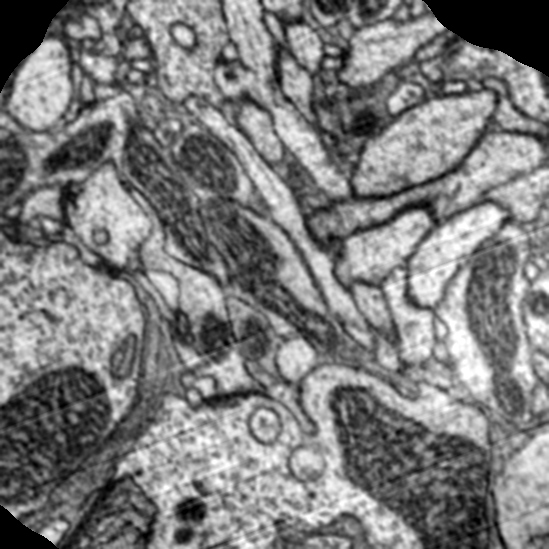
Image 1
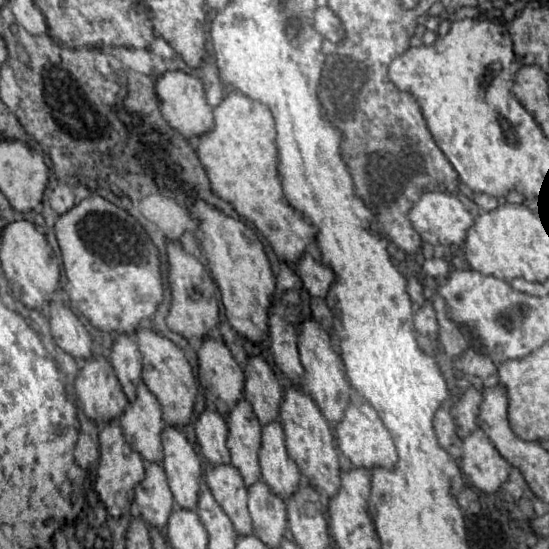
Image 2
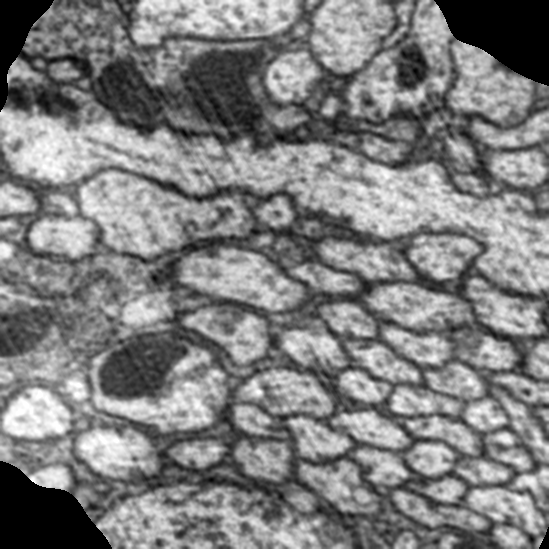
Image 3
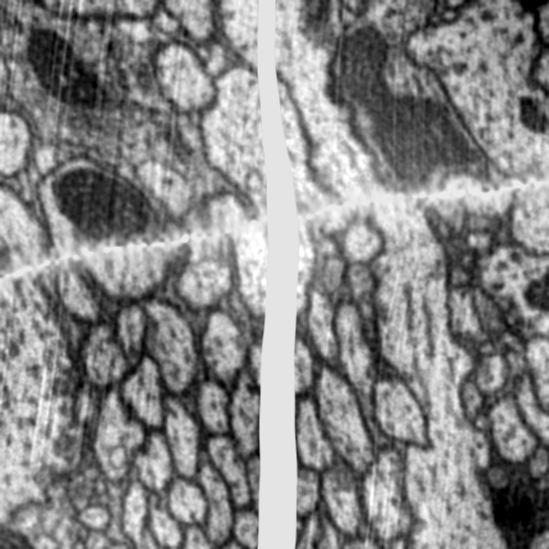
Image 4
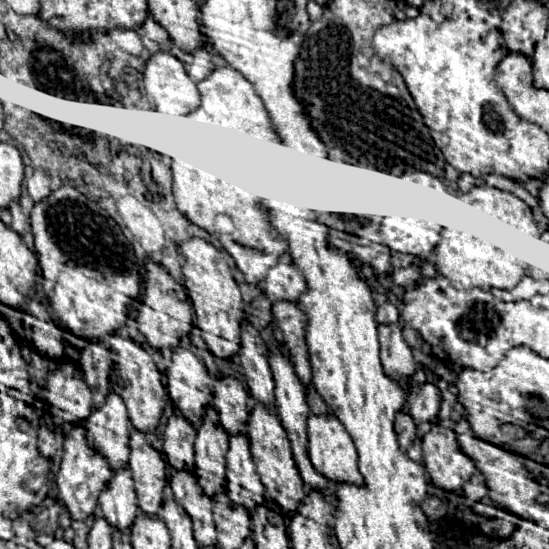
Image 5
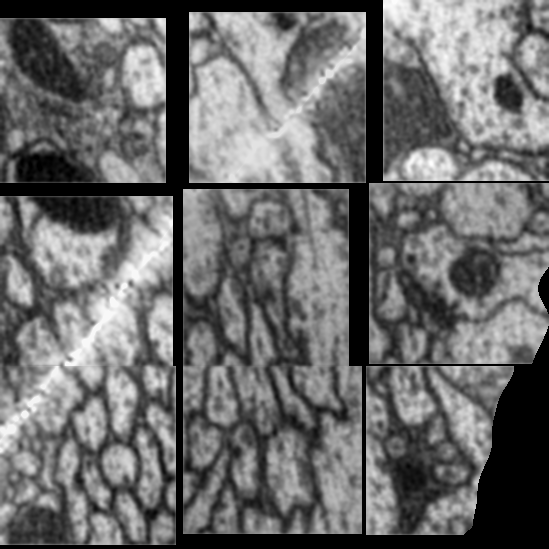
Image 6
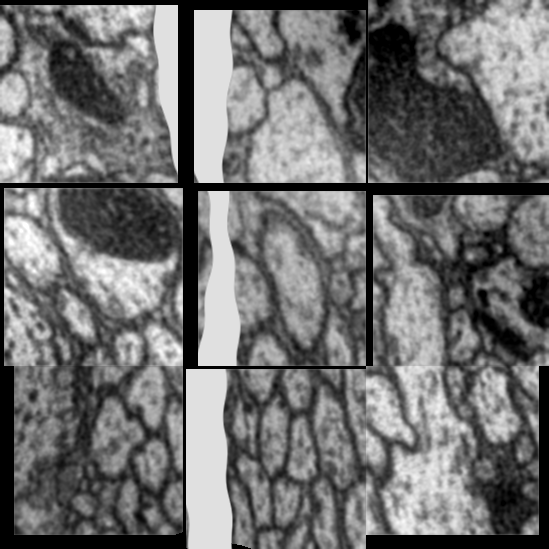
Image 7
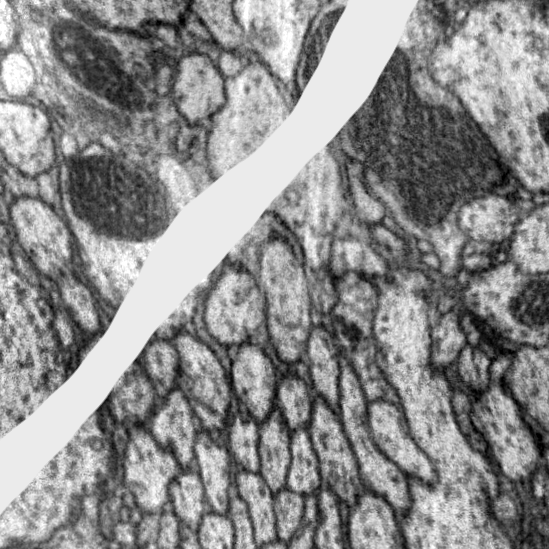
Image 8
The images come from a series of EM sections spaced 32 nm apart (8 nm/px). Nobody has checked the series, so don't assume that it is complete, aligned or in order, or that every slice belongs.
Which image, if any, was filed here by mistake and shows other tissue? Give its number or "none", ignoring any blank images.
1

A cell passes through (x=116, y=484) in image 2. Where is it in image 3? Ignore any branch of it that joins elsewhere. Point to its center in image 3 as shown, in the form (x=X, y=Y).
(x=335, y=482)

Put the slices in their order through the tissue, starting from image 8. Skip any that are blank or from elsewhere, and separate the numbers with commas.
8, 7, 6, 5, 4, 3, 2

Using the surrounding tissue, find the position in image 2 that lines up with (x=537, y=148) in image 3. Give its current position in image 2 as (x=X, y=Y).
(x=508, y=466)

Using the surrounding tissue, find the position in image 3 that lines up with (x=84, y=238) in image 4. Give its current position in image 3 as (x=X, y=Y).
(x=160, y=396)

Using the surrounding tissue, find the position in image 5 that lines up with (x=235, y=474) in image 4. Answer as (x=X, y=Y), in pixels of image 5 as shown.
(x=198, y=507)

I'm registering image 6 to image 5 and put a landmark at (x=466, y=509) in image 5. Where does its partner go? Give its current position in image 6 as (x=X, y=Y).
(x=425, y=450)

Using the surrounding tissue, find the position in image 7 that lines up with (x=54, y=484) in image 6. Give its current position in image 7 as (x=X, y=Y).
(x=113, y=523)

